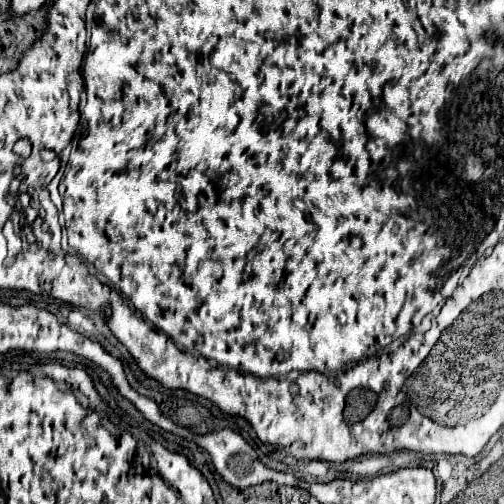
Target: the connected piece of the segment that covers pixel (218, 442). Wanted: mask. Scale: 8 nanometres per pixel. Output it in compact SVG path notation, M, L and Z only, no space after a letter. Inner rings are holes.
M220 430L220 432L212 432L212 434L204 434L204 436L190 434L190 440L196 442L200 448L204 448L204 450L210 454L216 472L218 472L228 484L232 484L234 488L250 488L250 486L262 484L262 482L266 482L266 480L272 480L272 482L282 484L282 486L296 486L296 484L298 484L298 480L296 480L292 474L274 472L274 470L266 468L264 464L260 464L258 458L256 458L256 452L252 450L252 446L250 446L240 434L236 434L236 432L232 432L232 430Z

